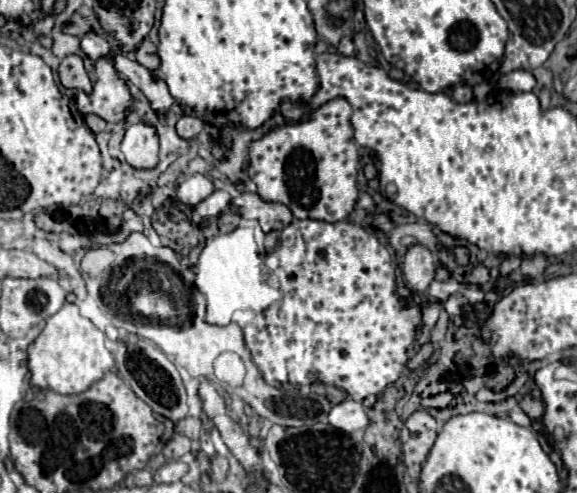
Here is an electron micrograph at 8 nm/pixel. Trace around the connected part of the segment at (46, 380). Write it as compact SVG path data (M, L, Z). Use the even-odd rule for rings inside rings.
M65 302L63 308L45 322L43 330L29 346L31 384L57 394L81 394L101 380L105 372L113 370L113 366L115 360L105 346L105 334L97 330L91 320L83 318L79 308L71 302Z

